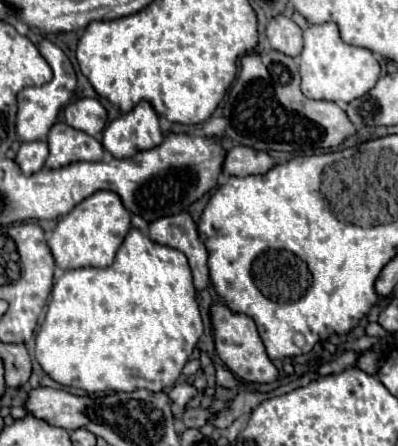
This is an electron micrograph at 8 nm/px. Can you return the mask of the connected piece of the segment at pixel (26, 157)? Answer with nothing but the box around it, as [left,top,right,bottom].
[16,140,48,176]

